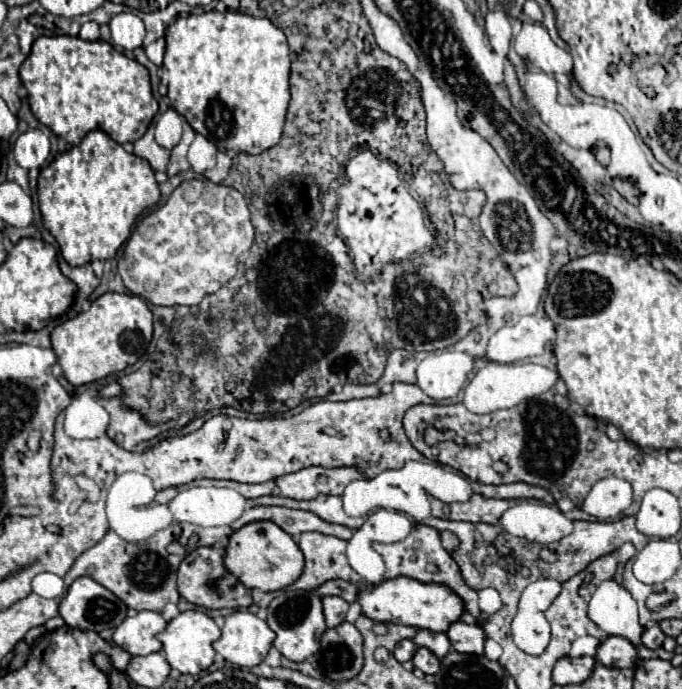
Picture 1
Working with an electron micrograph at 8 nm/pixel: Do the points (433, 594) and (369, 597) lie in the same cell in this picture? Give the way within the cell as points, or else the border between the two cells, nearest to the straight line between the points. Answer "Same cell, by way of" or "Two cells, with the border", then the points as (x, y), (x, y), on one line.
Same cell, by way of (399, 601)

